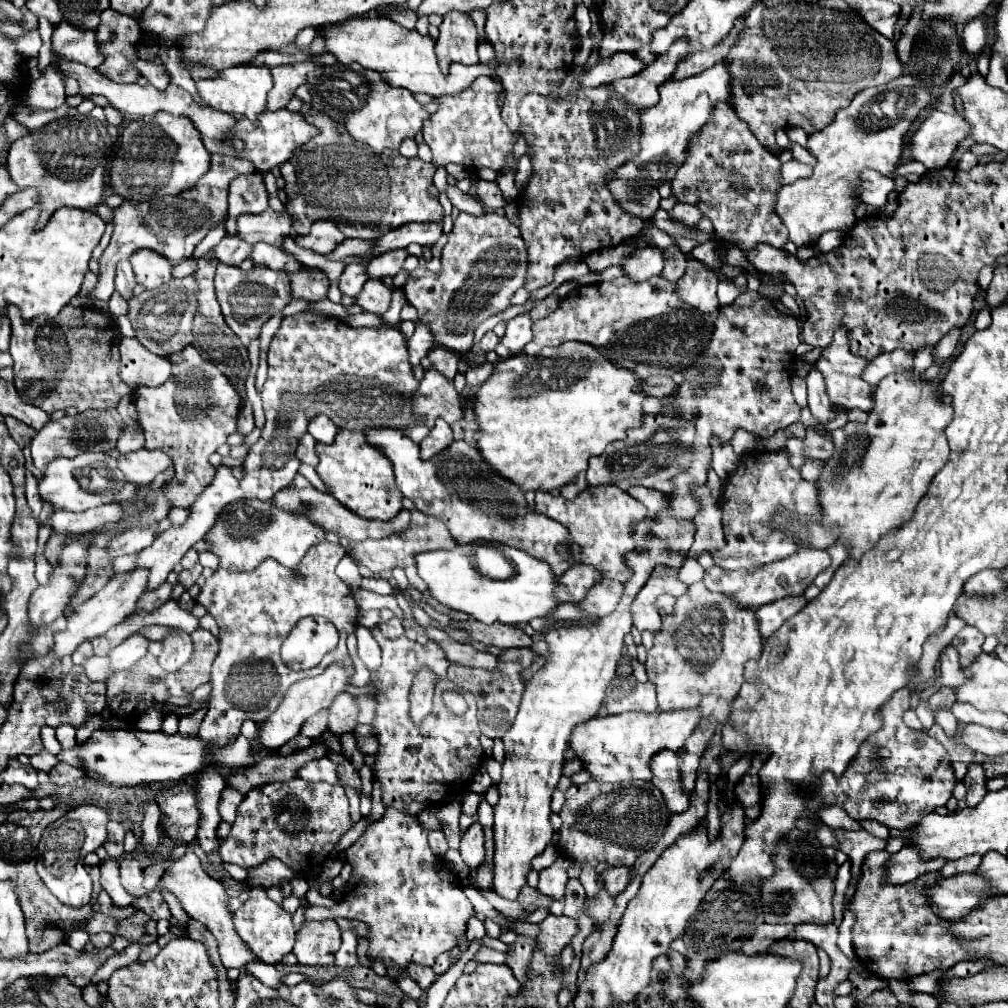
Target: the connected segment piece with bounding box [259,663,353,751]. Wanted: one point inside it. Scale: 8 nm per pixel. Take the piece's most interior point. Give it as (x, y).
(304, 698)

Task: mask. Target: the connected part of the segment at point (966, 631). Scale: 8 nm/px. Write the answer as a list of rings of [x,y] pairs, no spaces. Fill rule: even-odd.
[[[963,627],[957,637],[953,639],[953,645],[957,647],[959,655],[961,655],[961,665],[967,667],[971,665],[979,655],[981,655],[981,645],[985,641],[985,635],[977,629],[977,627]]]

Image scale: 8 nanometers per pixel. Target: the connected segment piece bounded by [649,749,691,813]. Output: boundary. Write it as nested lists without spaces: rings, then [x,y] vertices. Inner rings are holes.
[[[663,749],[651,759],[649,765],[653,767],[653,785],[657,785],[665,795],[669,809],[673,813],[685,813],[691,807],[691,799],[683,789],[681,773],[677,769],[677,753]]]

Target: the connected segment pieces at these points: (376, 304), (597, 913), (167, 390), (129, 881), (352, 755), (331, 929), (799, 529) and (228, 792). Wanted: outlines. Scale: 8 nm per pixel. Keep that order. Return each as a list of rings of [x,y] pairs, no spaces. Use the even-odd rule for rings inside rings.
[[[369,279],[369,283],[365,283],[361,295],[357,297],[357,303],[369,313],[383,315],[391,305],[391,295],[393,295],[393,289],[387,287],[383,281]]]
[[[603,887],[601,893],[597,895],[597,899],[593,901],[593,913],[589,911],[587,915],[589,917],[593,915],[593,919],[597,919],[599,923],[607,923],[609,921],[609,915],[613,913],[613,909],[615,909],[615,897],[611,897],[607,893],[607,889]]]
[[[181,367],[181,375],[173,375],[173,379],[167,379],[163,385],[137,387],[135,391],[135,407],[139,411],[139,425],[145,433],[145,449],[161,449],[175,461],[175,479],[161,487],[163,495],[171,501],[173,507],[189,507],[197,491],[201,491],[201,487],[205,487],[205,483],[213,477],[215,467],[209,463],[209,455],[215,453],[217,447],[227,441],[229,433],[236,432],[241,407],[241,397],[231,387],[225,375],[217,375],[217,371],[213,371],[213,375],[209,375],[209,387],[189,387],[189,379],[185,379],[189,371],[193,371],[193,367]],[[197,395],[209,395],[209,399],[197,399]]]
[[[123,859],[119,863],[119,869],[121,869],[121,883],[131,895],[135,895],[135,897],[147,895],[147,889],[143,887],[145,873],[137,859]]]
[[[349,731],[349,733],[341,735],[339,741],[341,741],[341,747],[343,747],[343,755],[345,755],[345,757],[359,769],[361,763],[363,763],[363,753],[361,753],[361,749],[359,749],[359,745],[357,745],[357,737],[355,737],[355,733]]]
[[[303,921],[293,955],[299,965],[329,967],[341,945],[341,931],[335,921]]]
[[[785,449],[743,455],[723,485],[721,509],[727,545],[723,551],[711,551],[711,555],[723,569],[761,567],[787,559],[801,547],[827,549],[839,535],[837,529],[827,529],[819,523],[819,489],[815,483],[805,481],[801,471],[789,463],[789,453]]]
[[[225,787],[223,793],[221,793],[221,801],[219,801],[221,819],[227,821],[227,823],[233,823],[241,801],[243,801],[243,793],[239,793],[239,791],[233,789],[233,787]]]

